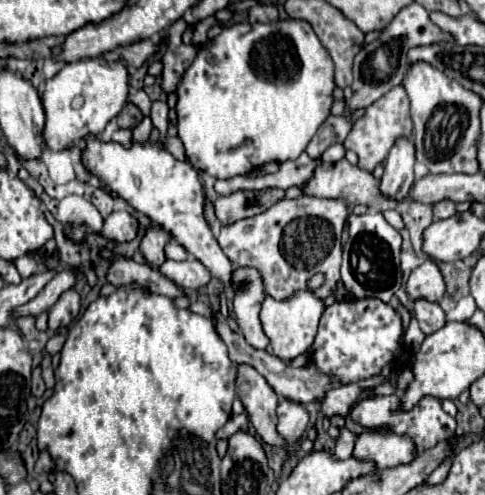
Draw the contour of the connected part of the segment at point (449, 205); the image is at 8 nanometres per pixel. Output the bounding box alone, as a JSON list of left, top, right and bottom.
[434,200,456,220]

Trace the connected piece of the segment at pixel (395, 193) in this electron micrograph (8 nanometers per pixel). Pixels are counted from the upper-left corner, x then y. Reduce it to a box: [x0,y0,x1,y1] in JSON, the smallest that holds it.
[380,138,414,202]

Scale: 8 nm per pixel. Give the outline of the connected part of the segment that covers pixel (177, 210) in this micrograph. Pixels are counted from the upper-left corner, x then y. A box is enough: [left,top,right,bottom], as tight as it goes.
[82,136,234,284]

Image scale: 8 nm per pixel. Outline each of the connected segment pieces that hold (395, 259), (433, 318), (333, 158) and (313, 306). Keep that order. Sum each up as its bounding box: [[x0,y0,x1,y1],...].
[[342,212,402,304],[414,300,446,336],[321,144,346,163],[260,292,324,362]]

